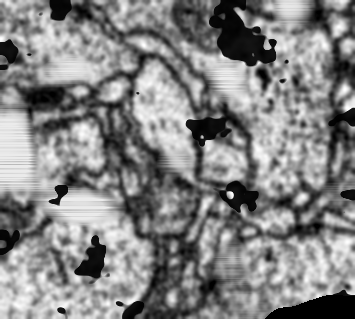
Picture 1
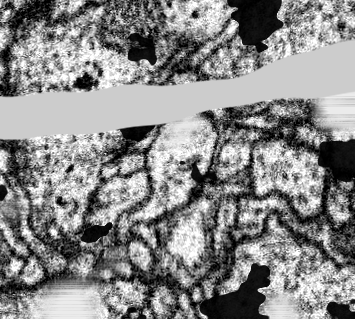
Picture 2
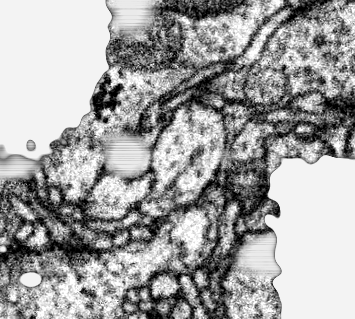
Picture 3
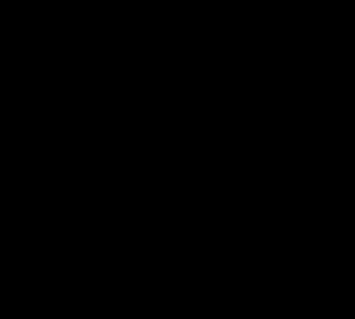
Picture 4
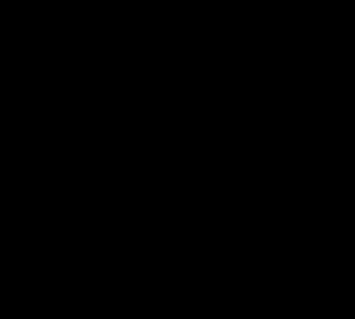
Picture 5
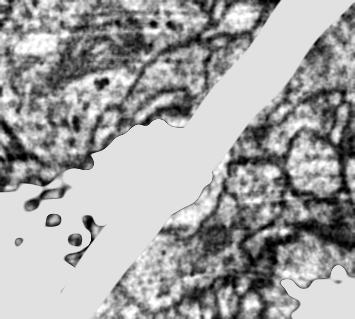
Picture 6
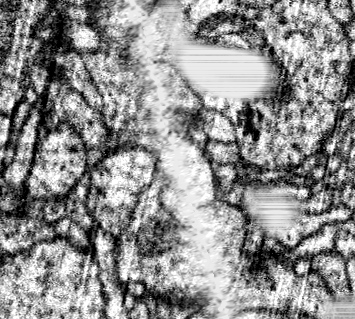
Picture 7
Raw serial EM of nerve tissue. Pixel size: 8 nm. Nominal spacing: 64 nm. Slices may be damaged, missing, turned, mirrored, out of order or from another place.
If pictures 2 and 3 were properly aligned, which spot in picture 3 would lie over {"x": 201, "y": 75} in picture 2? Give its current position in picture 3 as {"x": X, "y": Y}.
{"x": 217, "y": 92}

